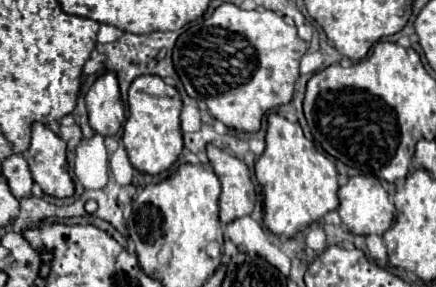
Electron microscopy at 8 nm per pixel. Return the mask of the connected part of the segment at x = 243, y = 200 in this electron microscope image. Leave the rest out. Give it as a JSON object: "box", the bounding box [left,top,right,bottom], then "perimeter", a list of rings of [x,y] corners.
{"box":[206,144,256,224],"perimeter":[[[208,144],[206,148],[208,160],[220,178],[222,194],[220,194],[220,222],[228,224],[236,218],[248,216],[254,210],[256,202],[256,190],[250,180],[248,166],[238,160],[236,156],[230,156],[228,152]]]}

